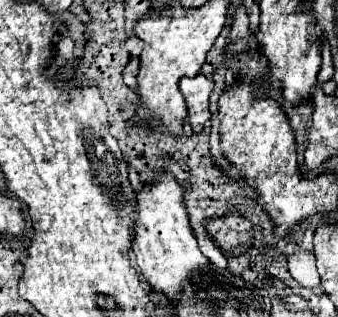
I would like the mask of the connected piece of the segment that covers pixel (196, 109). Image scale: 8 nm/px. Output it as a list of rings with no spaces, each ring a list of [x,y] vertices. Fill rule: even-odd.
[[[205,75],[189,77],[189,79],[183,77],[179,87],[181,87],[181,93],[183,93],[185,103],[187,103],[189,123],[193,127],[193,133],[201,133],[205,123],[211,117],[211,113],[209,113],[209,95],[213,91],[213,81],[207,79]]]

